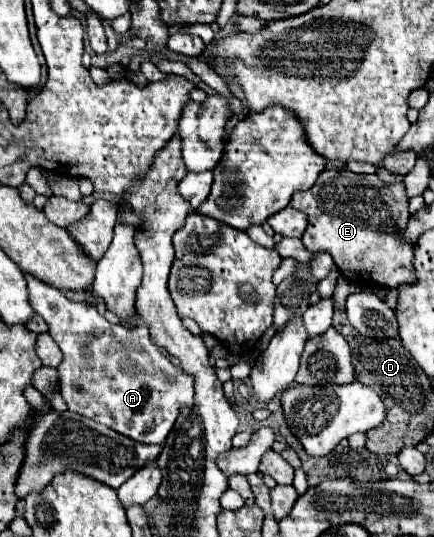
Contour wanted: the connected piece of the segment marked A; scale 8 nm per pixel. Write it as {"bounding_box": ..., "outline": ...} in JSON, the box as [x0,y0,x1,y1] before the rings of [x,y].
{"bounding_box":[26,275,194,443],"outline":[[[26,275],[30,303],[36,313],[48,323],[52,339],[58,343],[64,359],[58,365],[60,377],[60,393],[72,413],[84,415],[102,423],[130,439],[140,443],[164,443],[174,421],[178,419],[184,407],[194,407],[194,379],[182,367],[172,365],[170,359],[162,353],[158,345],[150,339],[150,329],[146,325],[140,327],[124,327],[120,323],[106,321],[104,315],[96,311],[90,303],[76,303],[64,297],[62,291],[54,287],[44,287],[44,283],[36,283],[32,275]]]}

